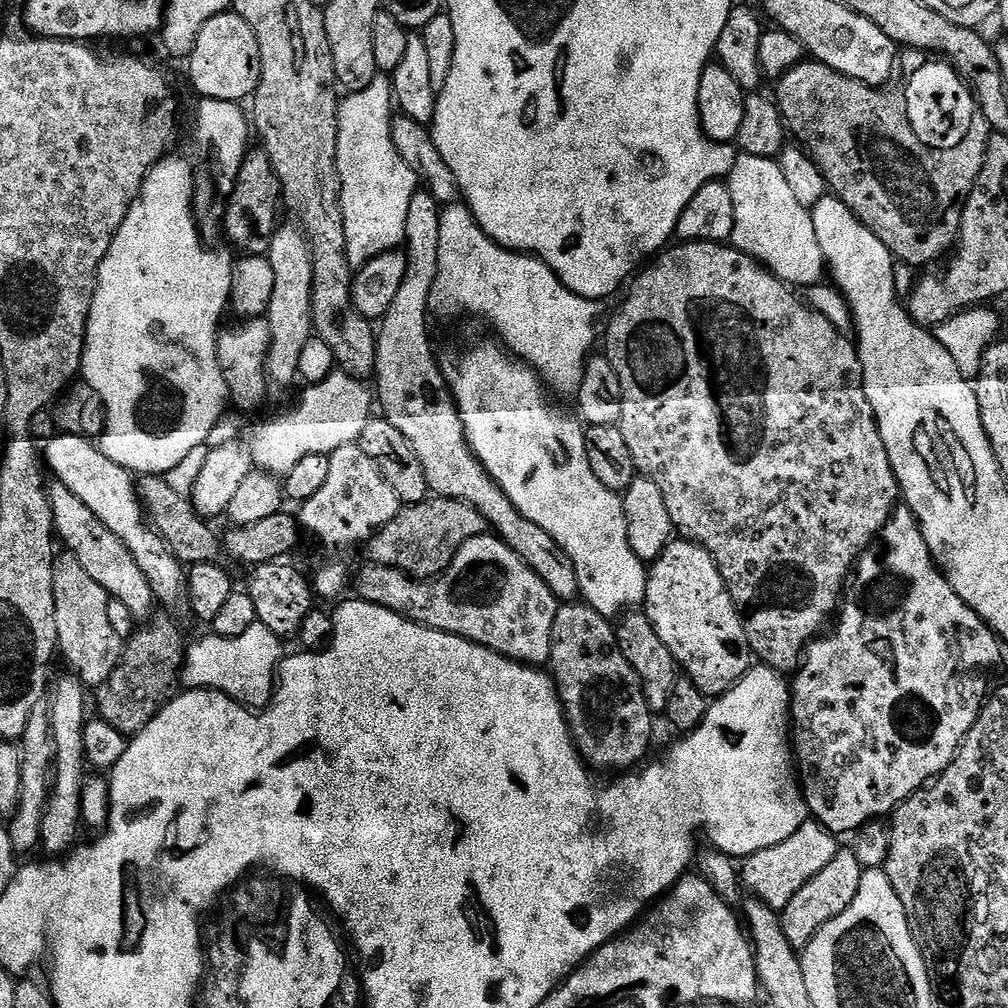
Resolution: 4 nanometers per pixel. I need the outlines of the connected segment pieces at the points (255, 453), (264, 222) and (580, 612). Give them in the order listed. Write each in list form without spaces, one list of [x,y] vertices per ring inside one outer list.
[[[333,370],[325,380],[310,385],[301,394],[296,408],[262,425],[246,440],[253,465],[269,476],[283,478],[298,466],[298,462],[302,462],[302,458],[310,458],[310,454],[329,457],[334,450],[357,443],[362,430],[366,430],[366,422],[374,416],[374,392],[364,384],[367,383],[363,379]]]
[[[249,151],[240,165],[240,171],[234,177],[234,183],[236,185],[232,188],[232,197],[228,200],[224,220],[222,216],[222,232],[228,235],[229,242],[240,251],[238,253],[245,257],[267,257],[272,235],[278,227],[276,215],[282,212],[282,197],[276,172],[272,169],[270,158],[265,152]]]
[[[583,602],[561,603],[552,631],[550,675],[560,694],[572,741],[585,764],[620,774],[645,763],[644,755],[652,744],[654,713],[648,709],[638,674],[622,654],[609,617]]]

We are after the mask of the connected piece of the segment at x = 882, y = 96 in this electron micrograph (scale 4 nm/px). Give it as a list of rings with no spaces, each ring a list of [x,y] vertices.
[[[805,62],[798,65],[794,70],[785,74],[775,85],[774,99],[777,106],[780,107],[787,131],[791,135],[793,132],[801,140],[799,143],[824,176],[831,195],[843,202],[856,215],[857,220],[861,220],[891,250],[897,261],[905,260],[908,264],[928,264],[931,260],[938,259],[947,248],[949,251],[955,245],[960,234],[960,219],[964,213],[964,204],[968,201],[968,195],[974,190],[976,179],[984,165],[984,148],[976,144],[963,144],[974,120],[978,118],[975,95],[971,87],[965,83],[960,73],[951,64],[939,63],[922,65],[901,88],[892,88],[893,86],[872,88],[869,84],[863,84],[854,78],[843,76],[840,72],[830,70],[830,66],[815,62]]]

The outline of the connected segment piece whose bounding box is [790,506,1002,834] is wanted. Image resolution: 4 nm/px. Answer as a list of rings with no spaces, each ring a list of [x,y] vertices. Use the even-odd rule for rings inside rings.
[[[897,506],[893,510],[888,525],[882,533],[883,540],[885,552],[881,554],[880,560],[875,556],[875,551],[869,550],[855,565],[854,580],[856,576],[857,585],[849,583],[843,593],[842,603],[838,609],[840,629],[837,630],[836,636],[824,634],[809,643],[806,655],[795,673],[796,681],[793,679],[790,684],[792,690],[790,740],[794,745],[794,763],[798,769],[804,801],[808,803],[809,813],[833,834],[841,834],[840,832],[852,834],[868,821],[887,817],[895,812],[901,802],[910,799],[914,793],[948,769],[950,762],[956,756],[956,751],[960,748],[960,743],[980,717],[980,709],[983,708],[990,692],[988,675],[995,670],[996,663],[1000,660],[1000,647],[1002,647],[1000,637],[988,627],[987,622],[970,605],[962,602],[962,598],[958,598],[950,582],[937,568],[936,561],[933,560],[924,541],[920,523],[916,521],[916,515],[908,507]]]

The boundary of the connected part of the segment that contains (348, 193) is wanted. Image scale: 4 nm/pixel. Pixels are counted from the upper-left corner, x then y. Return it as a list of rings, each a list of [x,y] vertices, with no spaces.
[[[377,75],[366,90],[345,95],[339,105],[340,148],[336,152],[336,169],[340,175],[340,205],[346,230],[346,254],[353,269],[358,270],[383,252],[403,245],[406,210],[418,190],[418,181],[414,170],[394,150],[394,97],[392,81],[387,75]]]

